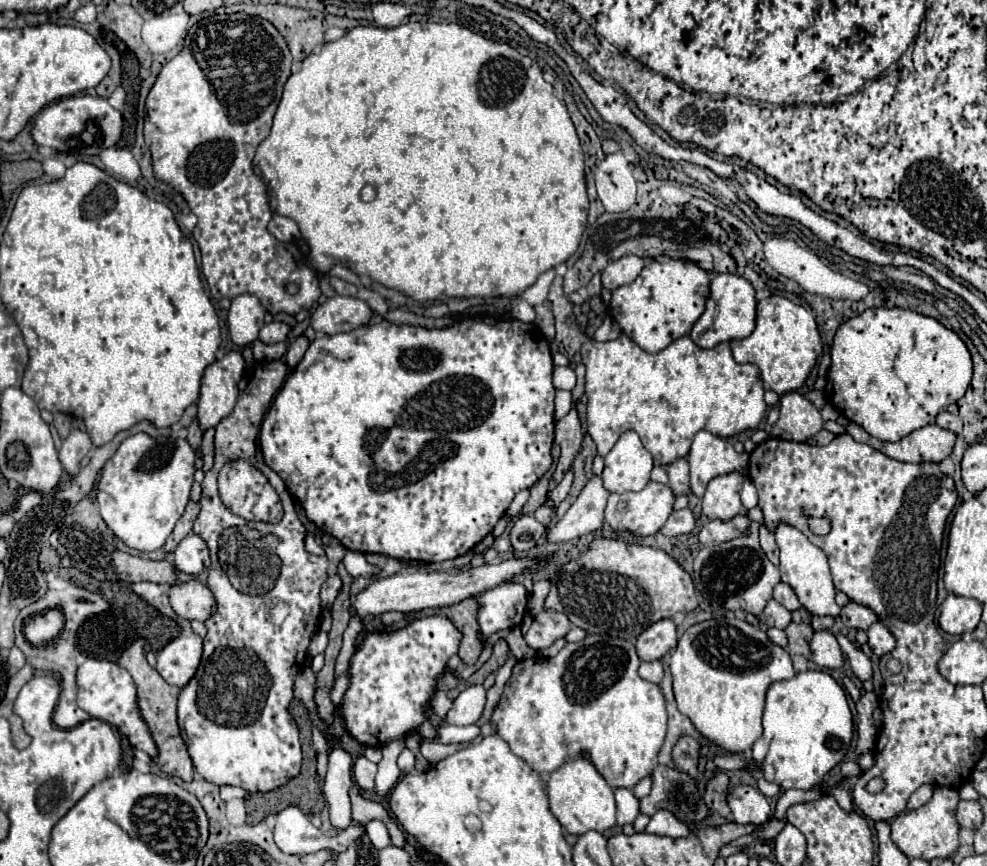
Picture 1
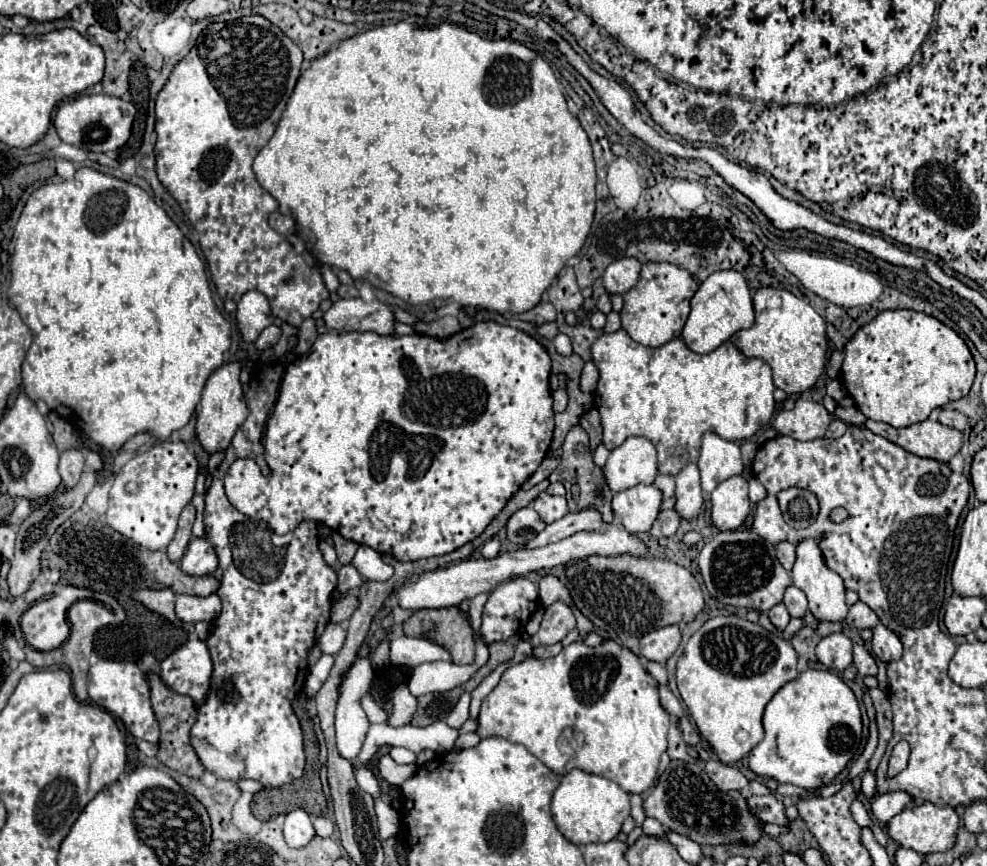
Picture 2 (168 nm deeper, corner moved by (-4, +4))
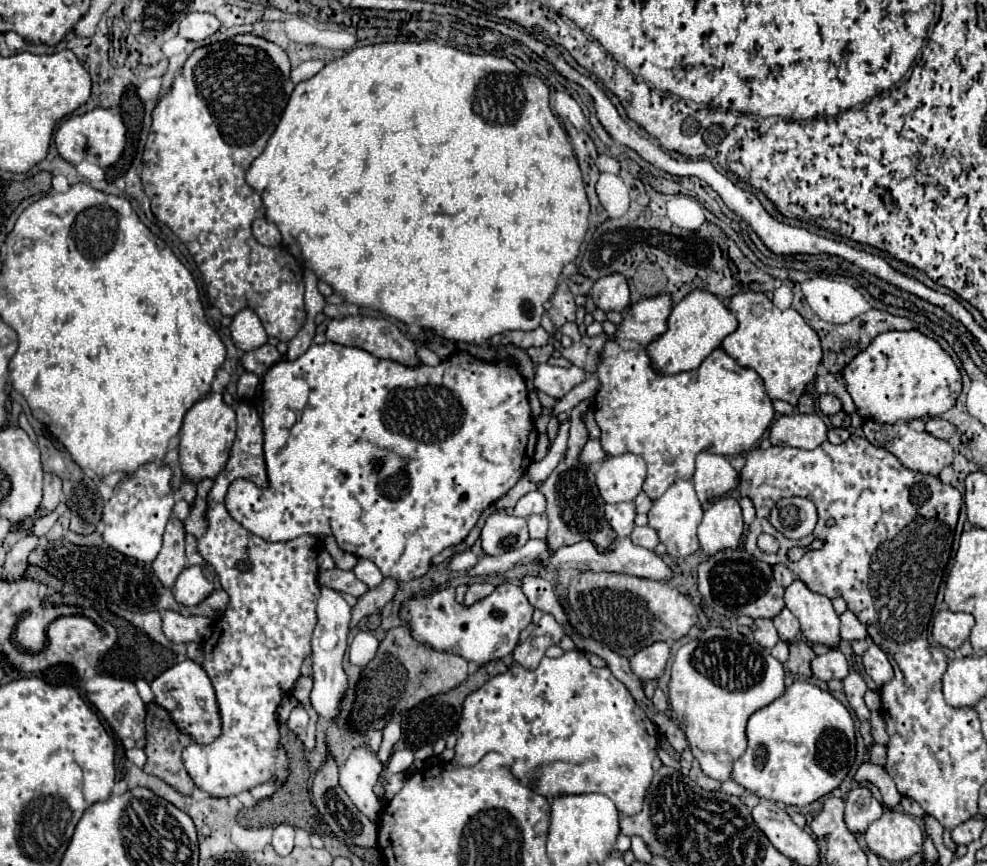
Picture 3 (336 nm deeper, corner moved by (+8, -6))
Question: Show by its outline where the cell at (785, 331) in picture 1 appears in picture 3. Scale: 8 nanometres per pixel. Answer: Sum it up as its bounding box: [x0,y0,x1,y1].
[722,292,822,406]

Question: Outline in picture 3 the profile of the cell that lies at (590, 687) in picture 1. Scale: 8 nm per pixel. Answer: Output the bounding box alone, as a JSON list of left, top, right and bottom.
[452,650,658,816]

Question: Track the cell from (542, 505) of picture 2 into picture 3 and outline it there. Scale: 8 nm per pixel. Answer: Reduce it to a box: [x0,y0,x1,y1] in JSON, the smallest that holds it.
[528,514,548,538]

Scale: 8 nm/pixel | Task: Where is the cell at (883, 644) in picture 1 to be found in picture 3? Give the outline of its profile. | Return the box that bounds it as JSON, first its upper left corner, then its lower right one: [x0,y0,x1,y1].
[862,644,894,688]

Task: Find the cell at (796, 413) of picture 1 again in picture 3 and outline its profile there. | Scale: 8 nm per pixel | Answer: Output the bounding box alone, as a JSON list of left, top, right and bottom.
[770,414,828,450]

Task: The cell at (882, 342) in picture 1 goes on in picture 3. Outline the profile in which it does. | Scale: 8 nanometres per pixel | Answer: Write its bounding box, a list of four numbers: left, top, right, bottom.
[844,330,962,424]

